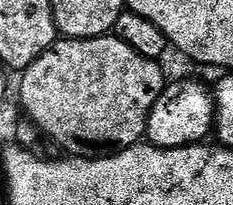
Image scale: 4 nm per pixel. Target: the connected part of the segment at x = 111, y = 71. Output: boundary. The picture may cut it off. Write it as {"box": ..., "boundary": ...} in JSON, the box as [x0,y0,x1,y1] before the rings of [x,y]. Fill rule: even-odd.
{"box":[20,33,167,157],"boundary":[[[112,33],[94,39],[58,38],[53,47],[25,68],[20,76],[24,114],[32,119],[42,136],[49,138],[50,135],[59,146],[69,150],[66,152],[77,157],[133,147],[145,139],[147,117],[165,88],[167,76],[161,72],[161,66],[158,60],[135,53],[131,45],[119,41]]]}

